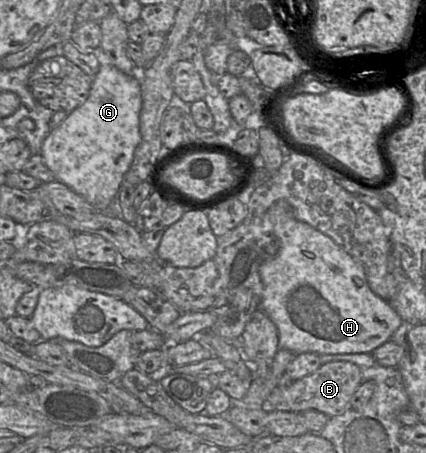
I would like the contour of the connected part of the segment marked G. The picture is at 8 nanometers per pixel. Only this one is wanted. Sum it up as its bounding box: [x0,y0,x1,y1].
[41,63,141,213]

